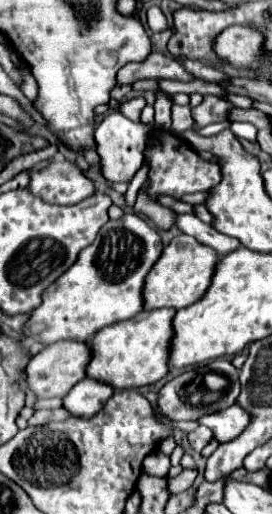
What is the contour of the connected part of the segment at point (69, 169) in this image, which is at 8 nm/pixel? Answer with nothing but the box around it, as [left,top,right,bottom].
[30,160,94,204]

